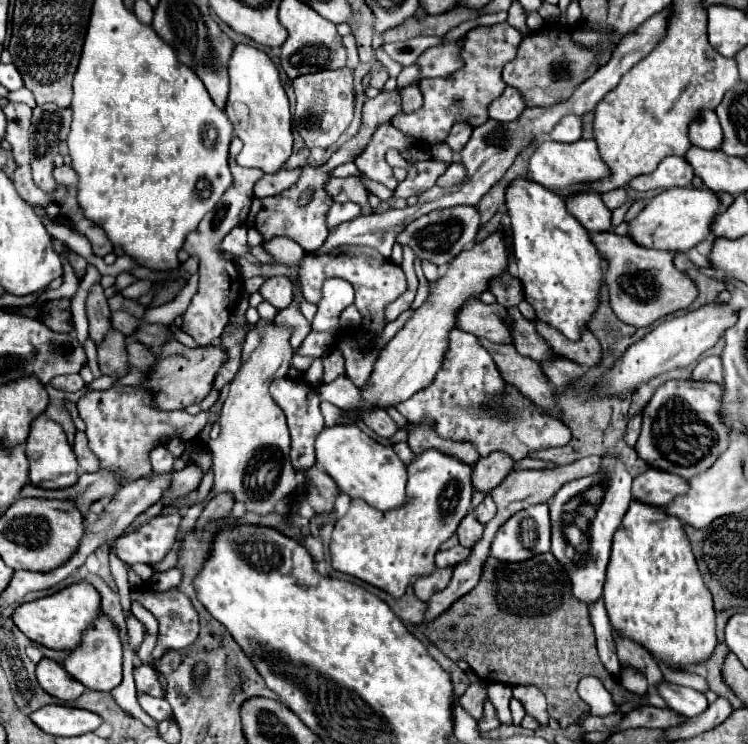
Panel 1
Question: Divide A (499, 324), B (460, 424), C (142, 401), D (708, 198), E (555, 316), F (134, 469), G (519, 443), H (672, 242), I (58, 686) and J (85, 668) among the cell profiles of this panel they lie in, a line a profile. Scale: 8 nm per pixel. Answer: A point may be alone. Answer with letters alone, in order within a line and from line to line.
A
B G
C F
D H
E
I
J

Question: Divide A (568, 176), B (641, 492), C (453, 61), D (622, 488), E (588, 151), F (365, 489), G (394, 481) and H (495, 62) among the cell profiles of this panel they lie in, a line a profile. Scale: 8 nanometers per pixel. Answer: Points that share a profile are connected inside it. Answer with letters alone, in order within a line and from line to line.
A E
B
C
D
F G
H

